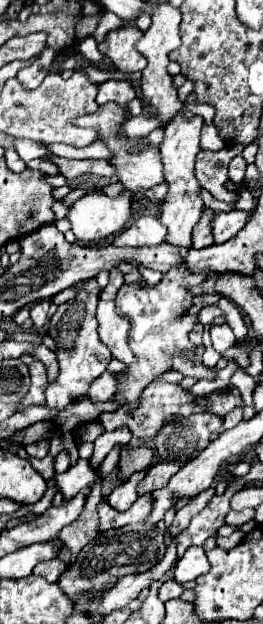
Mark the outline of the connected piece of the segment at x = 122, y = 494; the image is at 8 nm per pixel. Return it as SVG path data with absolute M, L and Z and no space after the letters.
M134 473L134 477L130 477L130 481L118 485L110 495L108 495L108 503L110 507L114 507L116 511L126 511L130 509L130 505L138 499L138 483L144 479L146 473Z

